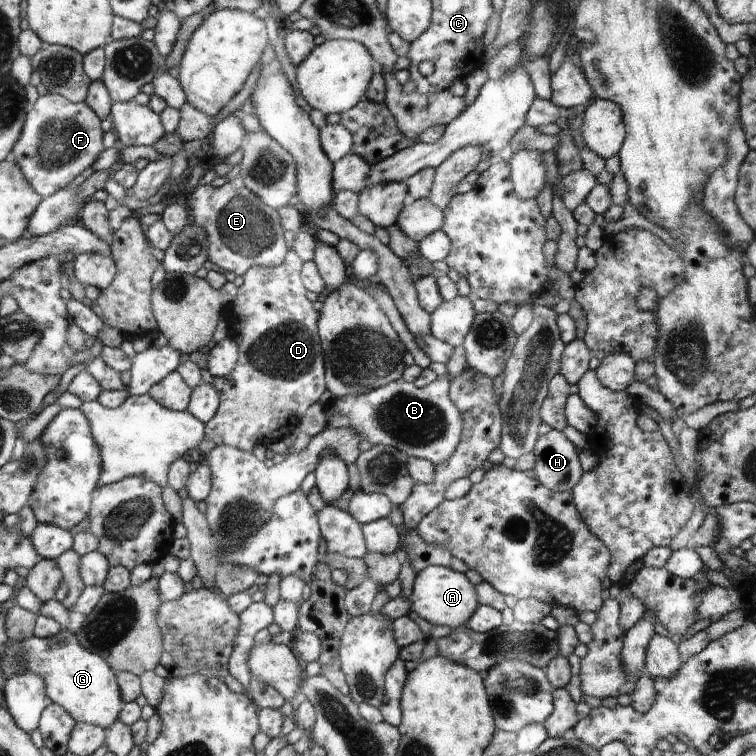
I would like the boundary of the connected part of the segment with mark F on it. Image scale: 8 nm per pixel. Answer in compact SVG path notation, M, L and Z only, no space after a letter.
M50 93L40 96L37 102L30 106L23 139L12 152L12 158L15 158L15 162L23 169L24 175L40 197L44 198L68 187L78 174L96 162L102 150L105 150L102 146L102 128L100 128L100 120L96 118L96 114L84 101L72 103L66 101L61 95Z

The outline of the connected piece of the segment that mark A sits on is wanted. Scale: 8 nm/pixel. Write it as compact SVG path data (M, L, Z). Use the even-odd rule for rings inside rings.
M430 565L417 572L410 602L411 610L424 620L450 629L465 628L480 605L476 598L476 589L464 573L438 565Z

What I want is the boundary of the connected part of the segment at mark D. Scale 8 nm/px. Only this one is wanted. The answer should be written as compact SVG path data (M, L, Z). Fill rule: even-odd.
M291 250L280 266L255 266L243 275L244 282L239 286L232 304L236 319L230 322L229 332L229 336L239 345L239 362L230 375L212 380L220 402L217 414L204 426L203 440L198 446L202 454L208 456L219 445L252 452L254 444L260 444L260 440L280 440L286 434L294 433L306 408L318 401L327 390L324 356L317 331L321 310L312 303L312 292L308 292L302 280L304 263L304 259Z

